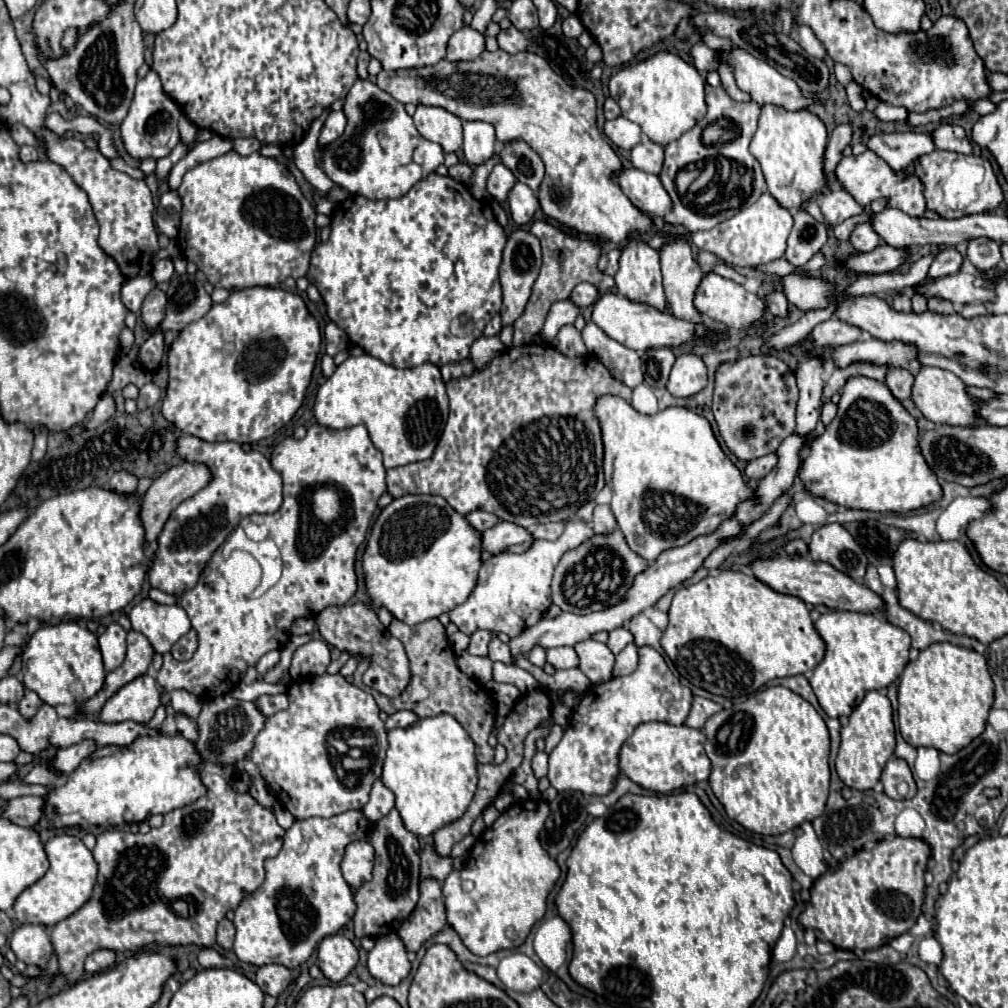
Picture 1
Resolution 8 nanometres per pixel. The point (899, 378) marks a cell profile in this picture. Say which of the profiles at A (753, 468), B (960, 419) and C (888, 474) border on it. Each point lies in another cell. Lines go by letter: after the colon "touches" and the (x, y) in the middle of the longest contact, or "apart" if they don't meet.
A: apart
B: touches (912, 386)
C: touches (890, 391)

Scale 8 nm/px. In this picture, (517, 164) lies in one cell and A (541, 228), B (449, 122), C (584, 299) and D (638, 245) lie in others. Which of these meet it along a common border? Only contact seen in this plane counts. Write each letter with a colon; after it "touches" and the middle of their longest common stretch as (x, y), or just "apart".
A: apart
B: apart
C: apart
D: apart

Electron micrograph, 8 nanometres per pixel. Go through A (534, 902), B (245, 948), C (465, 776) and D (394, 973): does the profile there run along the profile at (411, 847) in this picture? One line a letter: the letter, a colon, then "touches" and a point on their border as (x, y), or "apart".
A: apart
B: touches (355, 905)
C: touches (405, 825)
D: touches (386, 934)

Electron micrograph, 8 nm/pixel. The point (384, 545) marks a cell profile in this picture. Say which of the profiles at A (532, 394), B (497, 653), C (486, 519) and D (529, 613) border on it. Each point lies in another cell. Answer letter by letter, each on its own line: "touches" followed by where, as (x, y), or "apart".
A: touches (436, 495)
B: apart
C: touches (471, 525)
D: touches (470, 592)

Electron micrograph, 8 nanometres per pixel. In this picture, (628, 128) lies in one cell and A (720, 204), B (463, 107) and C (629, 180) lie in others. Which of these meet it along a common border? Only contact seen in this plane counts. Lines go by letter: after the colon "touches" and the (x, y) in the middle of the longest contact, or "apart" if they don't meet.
A: apart
B: touches (609, 141)
C: apart

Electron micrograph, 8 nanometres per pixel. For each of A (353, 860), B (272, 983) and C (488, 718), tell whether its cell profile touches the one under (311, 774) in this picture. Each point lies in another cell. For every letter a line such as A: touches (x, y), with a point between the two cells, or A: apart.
A: apart
B: apart
C: touches (374, 700)

